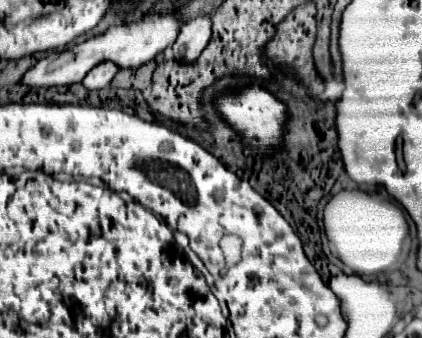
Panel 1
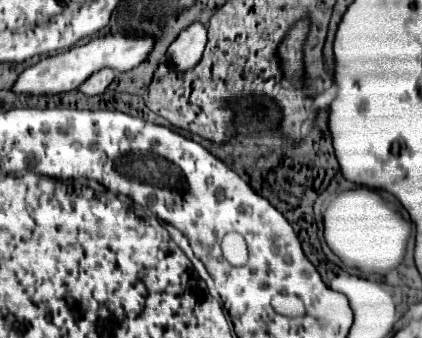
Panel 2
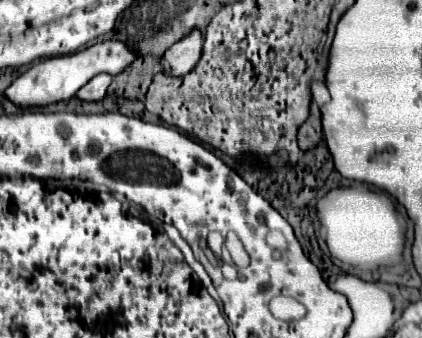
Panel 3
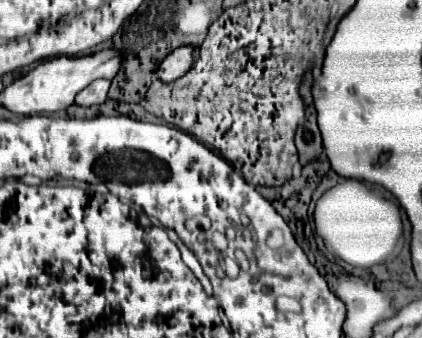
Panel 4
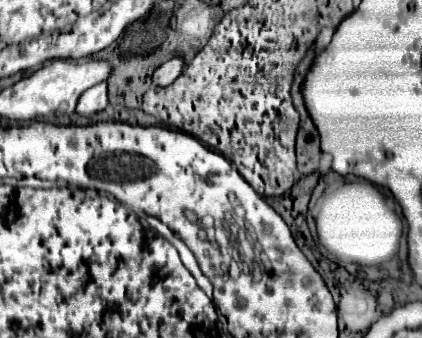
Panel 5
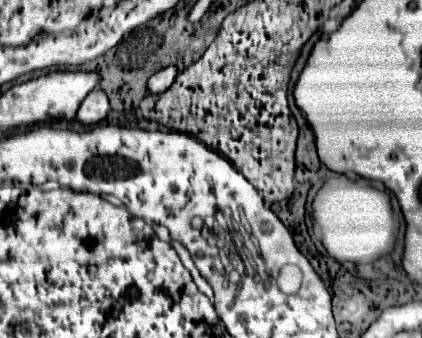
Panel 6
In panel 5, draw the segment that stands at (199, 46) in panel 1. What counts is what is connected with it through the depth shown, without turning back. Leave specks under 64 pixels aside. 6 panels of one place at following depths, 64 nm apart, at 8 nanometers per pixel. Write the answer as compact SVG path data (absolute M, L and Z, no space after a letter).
M174 56L172 60L168 60L168 62L164 62L160 68L156 68L156 72L154 72L154 76L152 76L154 84L156 84L156 86L168 86L168 84L172 84L172 82L182 74L184 66L186 66L186 64L184 64L184 58Z

